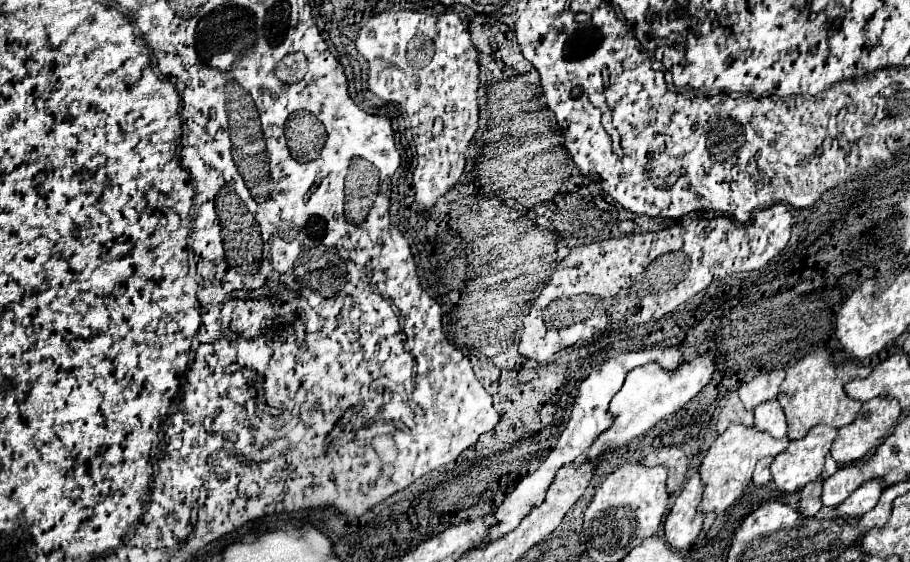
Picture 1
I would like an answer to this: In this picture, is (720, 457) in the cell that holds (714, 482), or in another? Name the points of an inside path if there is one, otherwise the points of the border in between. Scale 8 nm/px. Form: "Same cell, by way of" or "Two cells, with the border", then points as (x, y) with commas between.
Same cell, by way of (724, 470)

